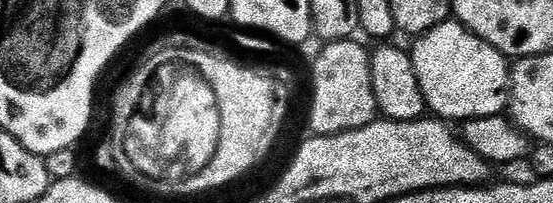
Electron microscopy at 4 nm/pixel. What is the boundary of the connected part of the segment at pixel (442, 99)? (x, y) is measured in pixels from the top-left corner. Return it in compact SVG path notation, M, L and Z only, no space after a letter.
M458 21L437 25L412 43L415 44L409 47L409 54L413 69L427 106L436 116L447 121L466 121L501 115L508 110L512 68L508 56L493 49L493 45L481 41Z

